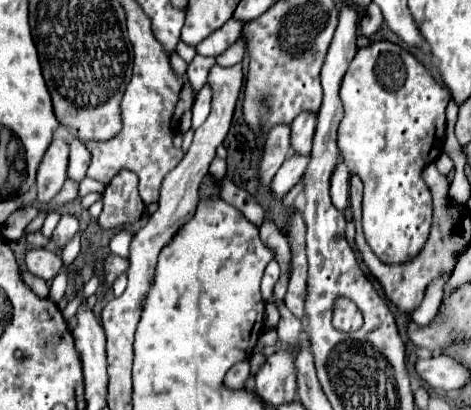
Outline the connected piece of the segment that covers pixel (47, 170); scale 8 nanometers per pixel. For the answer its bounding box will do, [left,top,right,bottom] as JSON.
[37,139,67,203]

